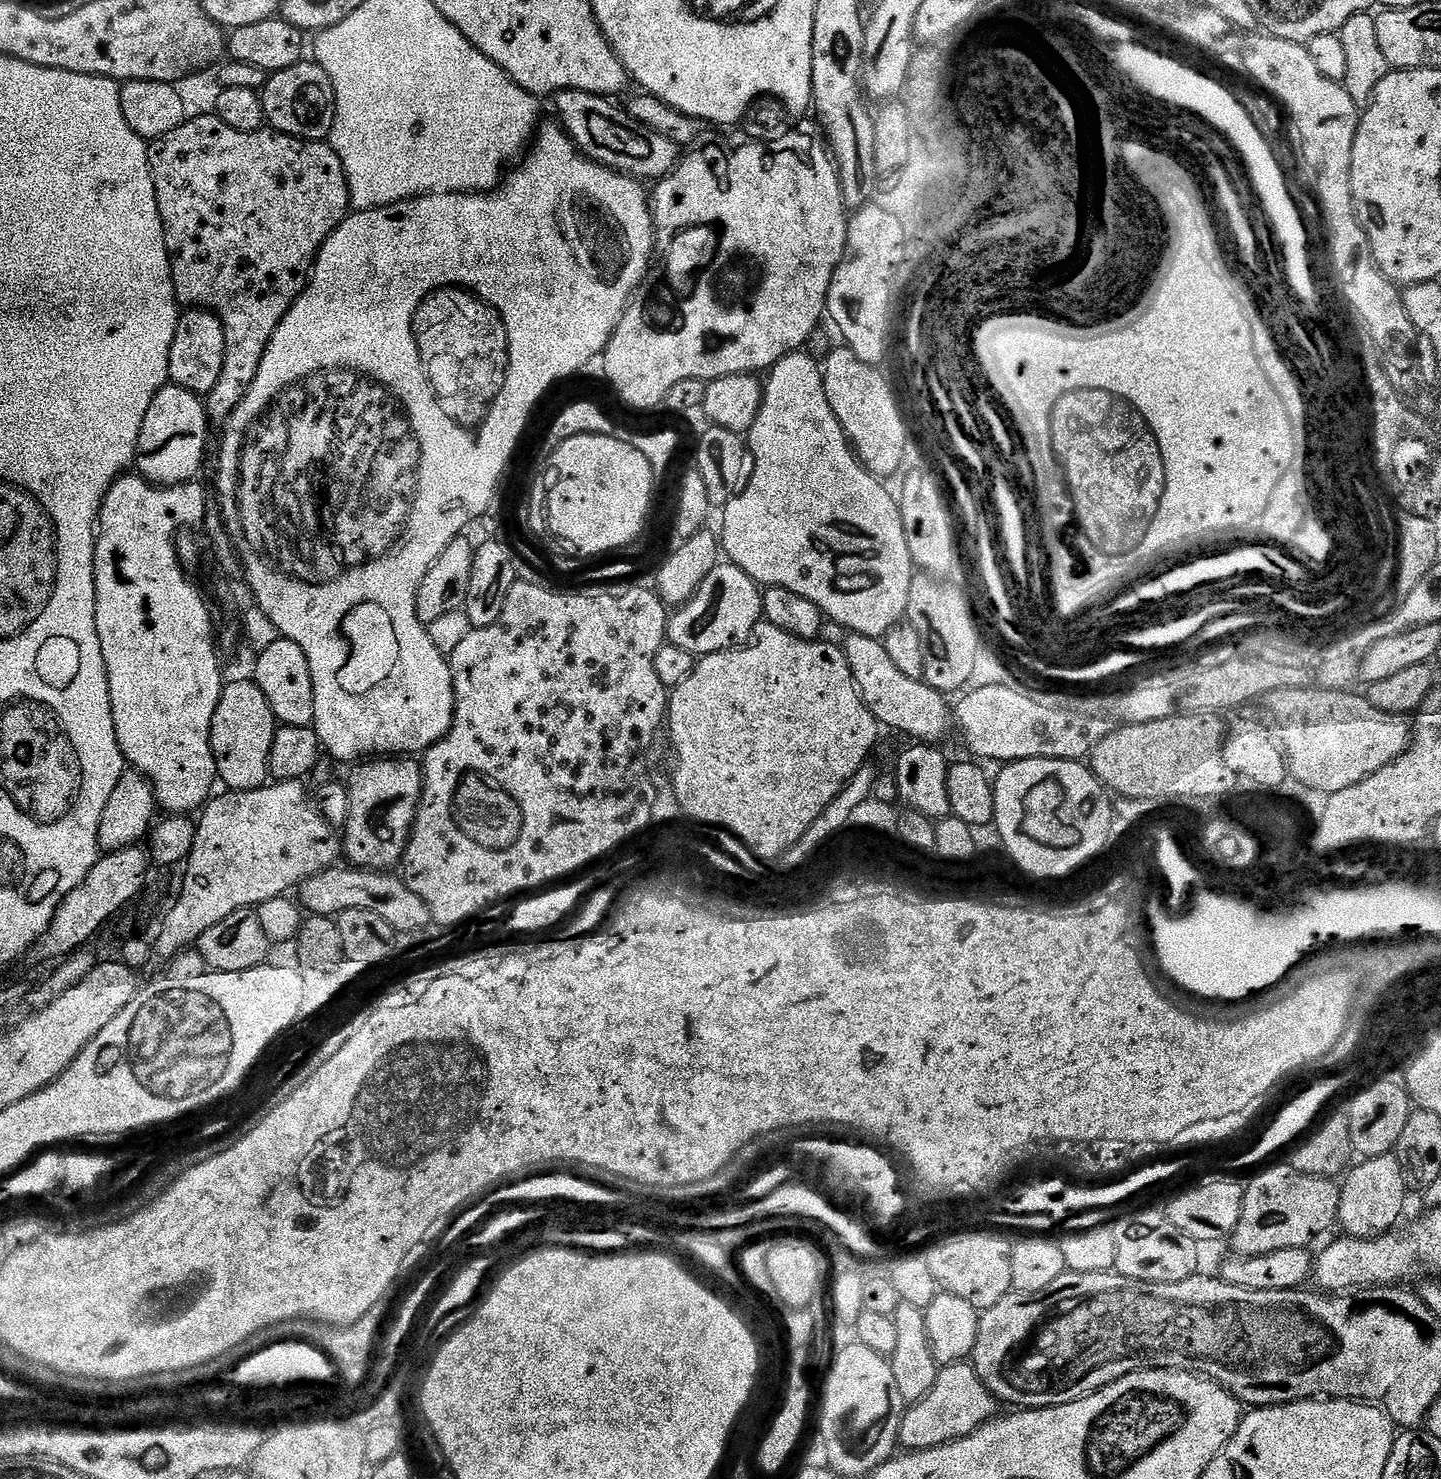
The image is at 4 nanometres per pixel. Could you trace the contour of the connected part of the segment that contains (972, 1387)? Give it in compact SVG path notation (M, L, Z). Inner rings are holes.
M971 1363L946 1364L940 1368L938 1378L934 1382L934 1390L926 1394L918 1403L911 1405L905 1411L904 1421L900 1423L900 1444L905 1449L921 1452L927 1448L937 1448L955 1440L964 1440L971 1432L977 1432L984 1424L997 1415L998 1401L988 1387L978 1378L976 1369Z

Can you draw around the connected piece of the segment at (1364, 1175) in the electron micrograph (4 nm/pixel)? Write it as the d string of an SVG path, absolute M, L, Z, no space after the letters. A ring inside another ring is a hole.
M1394 1154L1379 1156L1373 1160L1360 1160L1357 1168L1343 1177L1340 1184L1339 1227L1344 1227L1349 1237L1358 1240L1374 1240L1397 1227L1404 1212L1404 1199L1410 1189L1404 1183L1402 1166ZM1353 1171L1353 1172L1352 1172ZM1352 1172L1352 1173L1351 1173Z

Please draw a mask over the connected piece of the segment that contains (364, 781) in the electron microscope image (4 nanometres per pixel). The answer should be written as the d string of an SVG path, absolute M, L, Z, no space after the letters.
M372 758L367 762L361 763L356 773L353 774L352 780L347 781L348 785L348 818L342 825L342 852L346 857L349 856L349 861L356 864L371 864L374 866L388 866L384 864L392 864L401 859L404 854L404 849L408 846L408 837L412 835L412 824L416 820L416 807L420 804L420 789L422 787L422 768L419 763L416 764L412 758Z

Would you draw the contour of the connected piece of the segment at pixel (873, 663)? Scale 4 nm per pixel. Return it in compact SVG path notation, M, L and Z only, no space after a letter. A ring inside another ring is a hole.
M852 634L843 641L845 656L856 679L860 697L876 716L881 725L889 724L892 728L901 728L912 735L916 742L940 742L950 728L950 704L947 704L945 693L931 688L923 679L915 680L907 676L890 660L886 654L883 639L875 636Z

